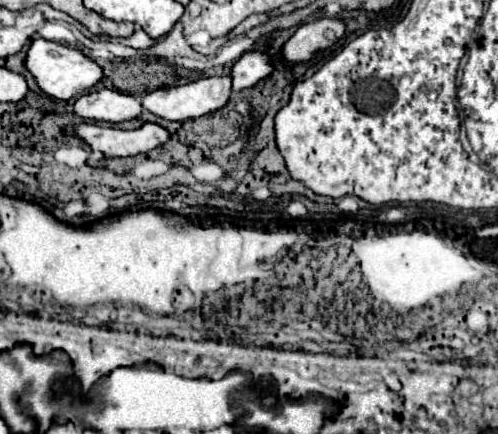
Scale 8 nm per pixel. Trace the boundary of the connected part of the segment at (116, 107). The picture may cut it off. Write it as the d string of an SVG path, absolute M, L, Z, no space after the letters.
M108 88L78 96L72 110L78 118L92 122L122 122L138 118L142 114L140 98Z

